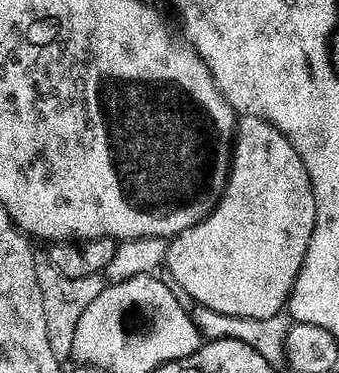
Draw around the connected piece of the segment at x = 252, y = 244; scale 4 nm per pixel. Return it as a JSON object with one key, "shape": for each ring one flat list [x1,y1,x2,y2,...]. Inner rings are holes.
{"shape":[[247,115,245,119,243,124,241,121,237,125,238,141,235,139,232,144,226,197,215,206,214,213,207,220,206,217,199,219,197,224,185,228,169,241,169,252,164,264,170,267,169,279,187,297,194,292,206,292,206,296,210,296,210,292,230,292,230,296,234,296,234,300,230,300,230,308,238,308,234,318,266,320,279,315,287,307,294,289,290,278,302,269,300,258,306,258,309,242,313,238,317,206,305,162,289,138,259,116],[270,292,274,292,274,308,266,304,266,300,270,300]]}

